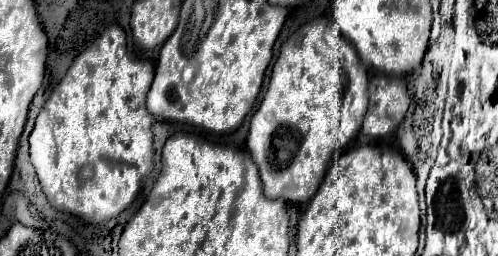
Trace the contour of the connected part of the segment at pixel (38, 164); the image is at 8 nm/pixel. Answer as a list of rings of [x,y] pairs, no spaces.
[[[120,25],[108,27],[86,51],[82,51],[66,71],[64,79],[54,87],[30,133],[30,157],[48,203],[64,213],[82,217],[88,223],[102,223],[118,217],[138,195],[144,181],[154,169],[152,131],[98,131],[90,127],[104,125],[152,125],[154,117],[146,109],[146,95],[154,79],[150,61],[134,61],[126,53],[126,35]]]

